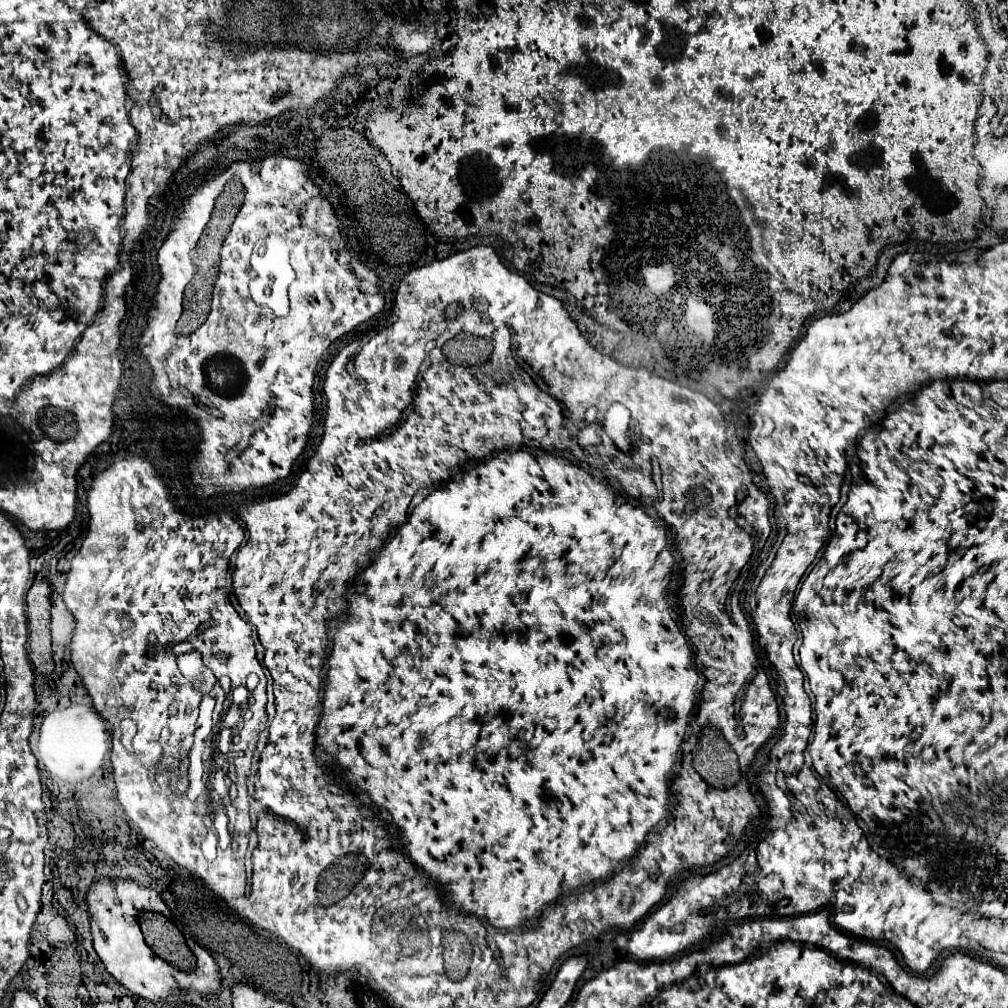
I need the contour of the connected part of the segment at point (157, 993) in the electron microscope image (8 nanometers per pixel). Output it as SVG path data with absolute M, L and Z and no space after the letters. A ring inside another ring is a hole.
M101 877L101 879L93 881L93 885L89 887L85 903L87 903L89 919L91 919L93 947L99 955L99 959L103 961L105 969L131 993L135 993L143 999L151 999L155 1003L163 1003L169 997L169 993L175 991L177 987L193 989L199 993L215 993L219 989L219 971L217 971L215 959L209 955L207 949L197 945L197 941L187 931L185 931L187 945L193 951L193 955L197 957L195 969L189 969L189 971L175 969L175 965L163 961L143 941L143 933L141 933L139 921L137 921L139 911L159 911L159 913L165 913L167 917L171 917L169 907L163 903L163 899L159 897L159 893L155 889L139 885L131 879Z

